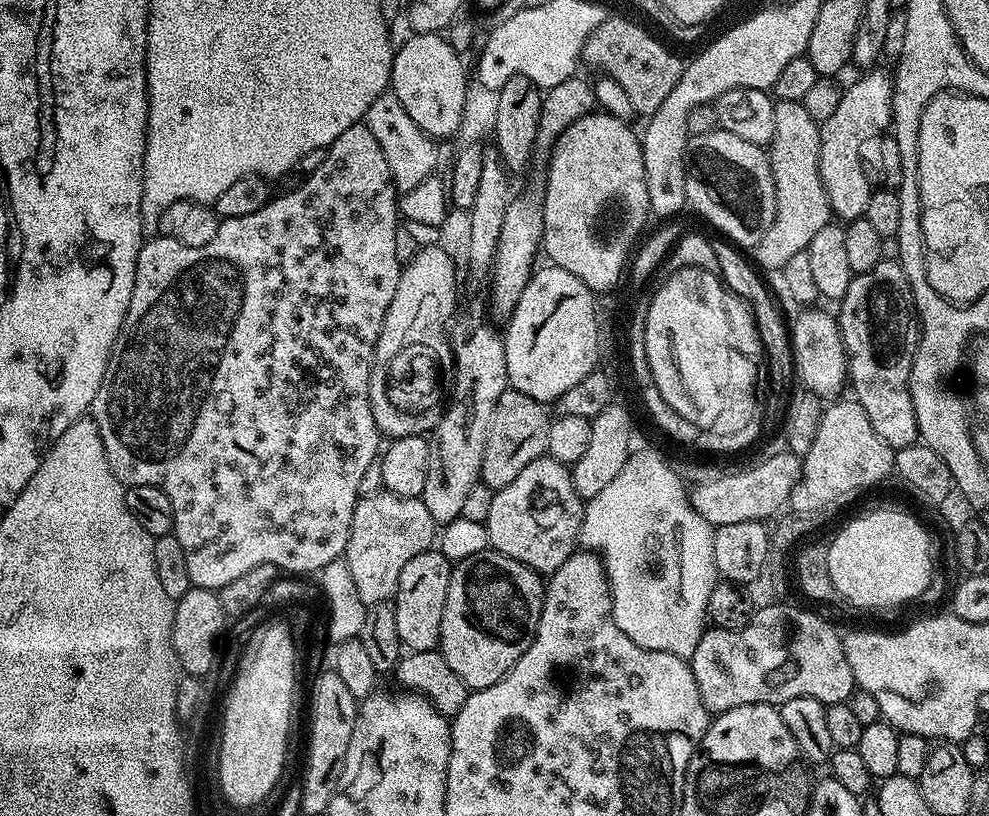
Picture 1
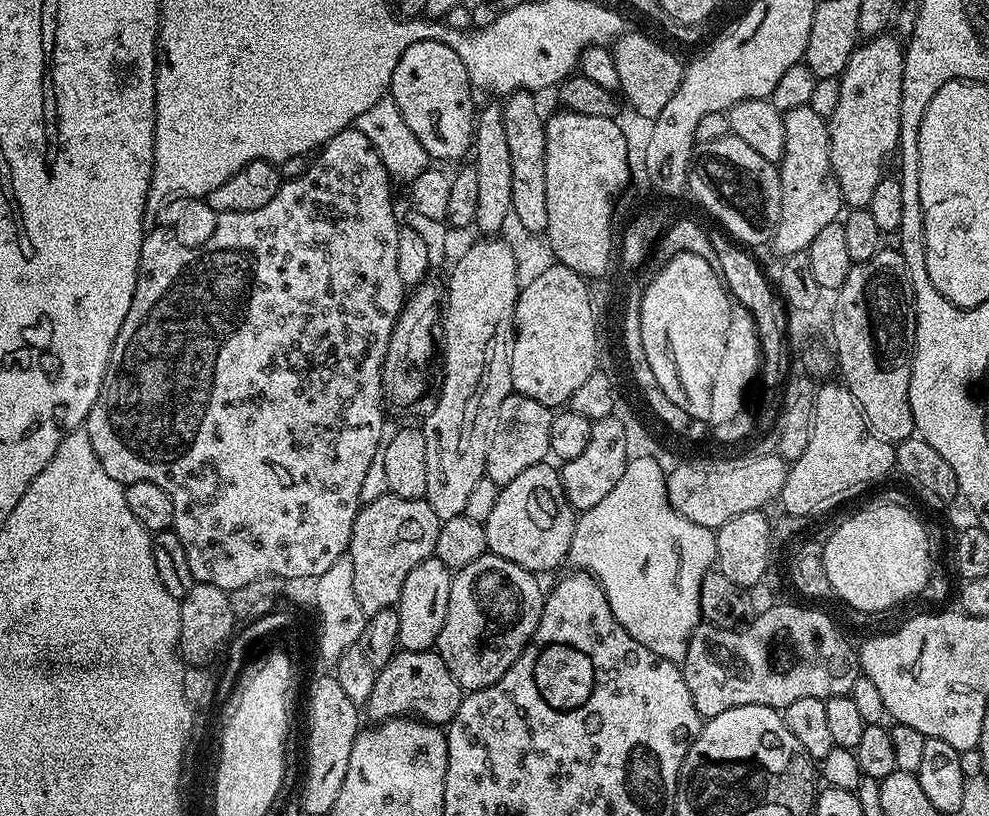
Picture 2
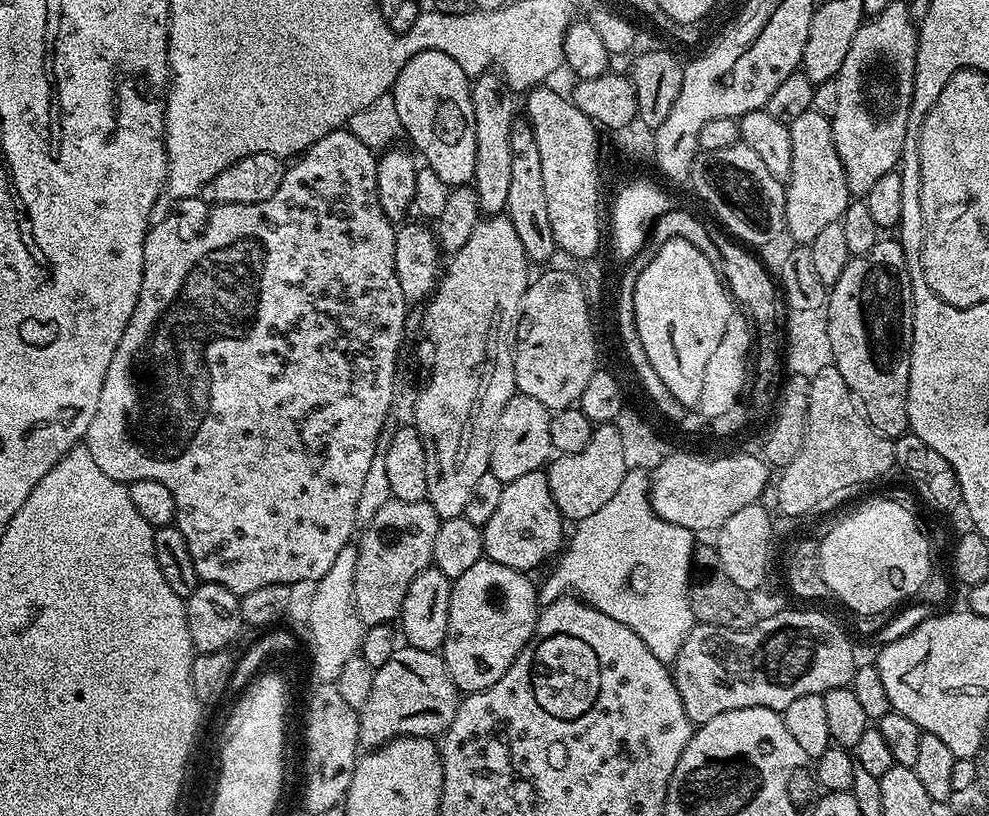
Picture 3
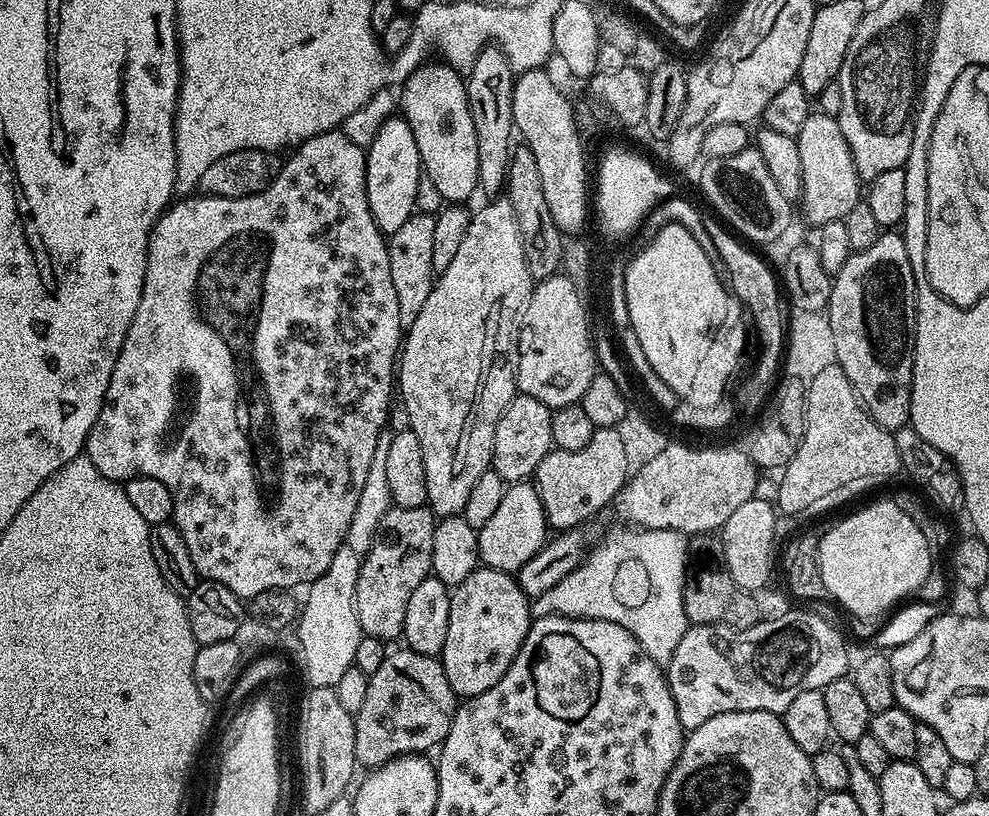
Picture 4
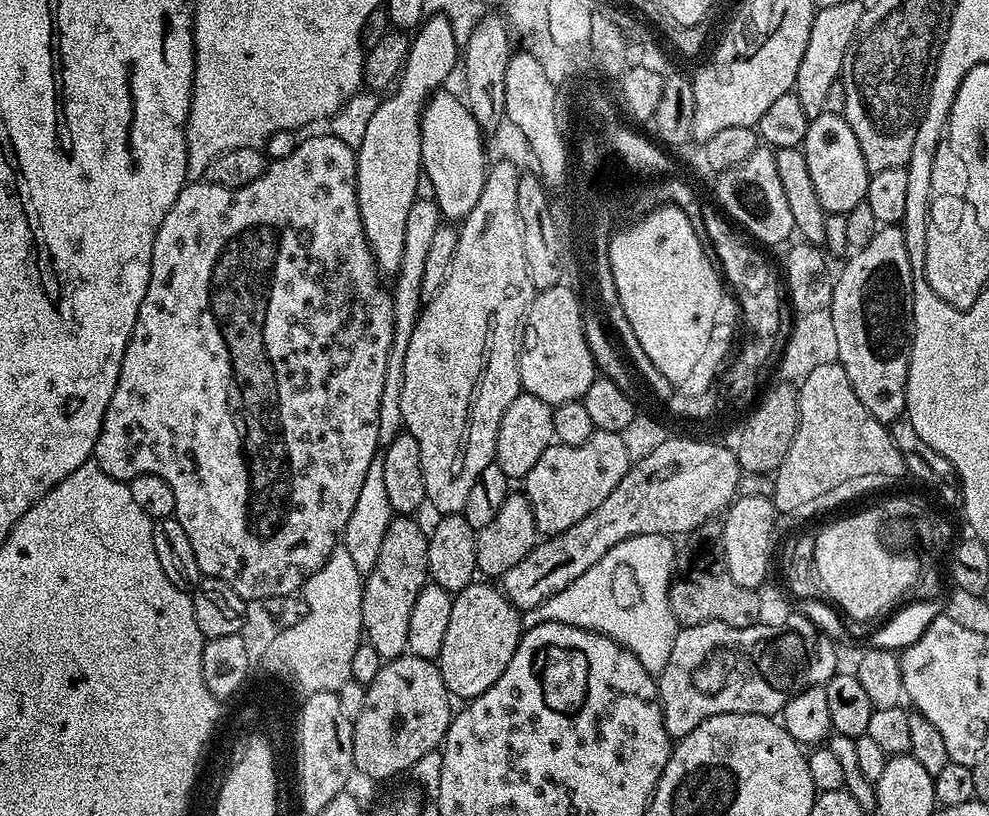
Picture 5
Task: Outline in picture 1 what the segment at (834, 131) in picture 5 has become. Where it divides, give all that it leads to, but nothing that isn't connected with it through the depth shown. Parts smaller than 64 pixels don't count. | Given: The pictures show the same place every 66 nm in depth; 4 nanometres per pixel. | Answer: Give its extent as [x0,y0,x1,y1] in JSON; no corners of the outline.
[754,100,833,274]

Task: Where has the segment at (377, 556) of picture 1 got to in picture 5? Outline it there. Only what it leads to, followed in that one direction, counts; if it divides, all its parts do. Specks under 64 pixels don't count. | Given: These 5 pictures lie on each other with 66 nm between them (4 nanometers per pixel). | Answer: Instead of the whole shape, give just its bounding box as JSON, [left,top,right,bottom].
[363,515,429,658]

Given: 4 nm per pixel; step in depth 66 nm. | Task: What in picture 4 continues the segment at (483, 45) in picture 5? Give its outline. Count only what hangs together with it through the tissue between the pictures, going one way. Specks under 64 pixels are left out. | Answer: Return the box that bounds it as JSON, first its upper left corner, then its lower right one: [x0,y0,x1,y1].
[465,44,515,197]

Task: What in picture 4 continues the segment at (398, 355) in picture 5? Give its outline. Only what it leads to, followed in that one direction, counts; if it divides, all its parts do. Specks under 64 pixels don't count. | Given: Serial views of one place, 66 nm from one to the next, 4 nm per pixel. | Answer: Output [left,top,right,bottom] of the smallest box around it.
[388,210,438,330]

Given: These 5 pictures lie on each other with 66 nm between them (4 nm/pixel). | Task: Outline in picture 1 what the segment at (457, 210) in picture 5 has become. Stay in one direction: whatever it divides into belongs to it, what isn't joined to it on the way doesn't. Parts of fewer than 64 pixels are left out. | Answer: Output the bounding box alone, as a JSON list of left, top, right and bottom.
[390,32,470,142]

